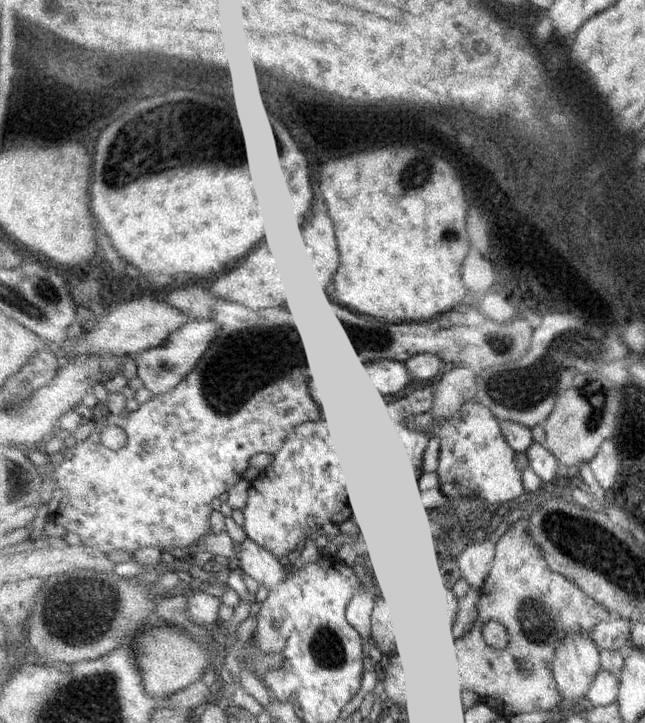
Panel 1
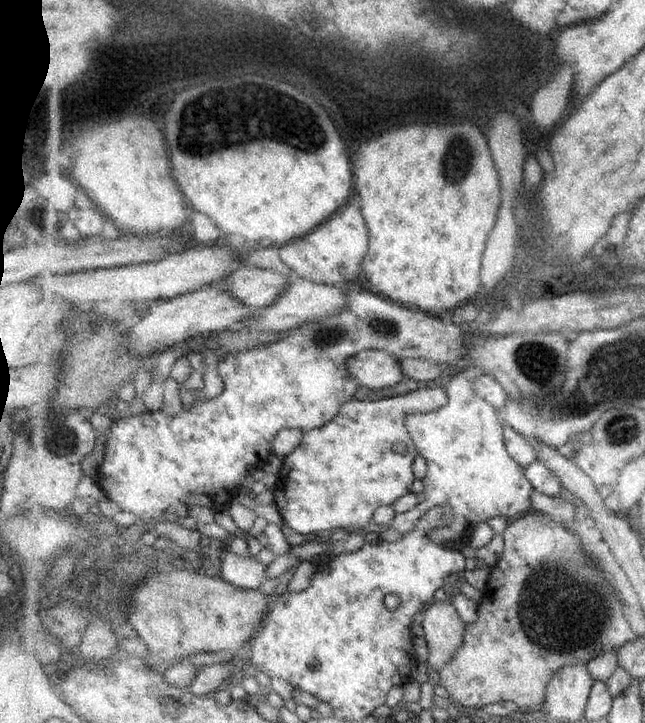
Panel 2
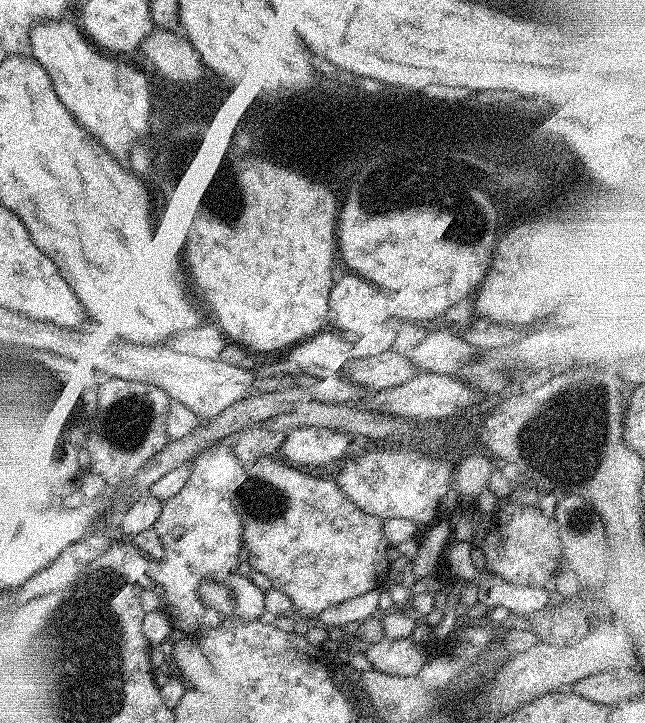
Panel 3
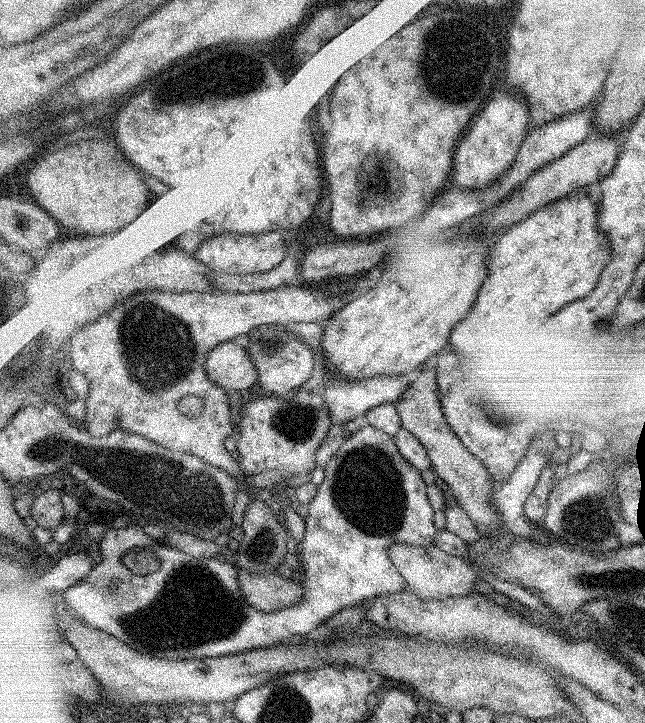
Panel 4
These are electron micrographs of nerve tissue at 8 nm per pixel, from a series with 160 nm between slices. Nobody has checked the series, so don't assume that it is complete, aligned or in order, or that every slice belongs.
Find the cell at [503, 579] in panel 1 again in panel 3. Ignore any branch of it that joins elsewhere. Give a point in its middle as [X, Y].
[81, 670]

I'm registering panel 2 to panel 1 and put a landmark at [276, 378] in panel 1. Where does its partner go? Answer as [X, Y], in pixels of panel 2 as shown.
[328, 351]

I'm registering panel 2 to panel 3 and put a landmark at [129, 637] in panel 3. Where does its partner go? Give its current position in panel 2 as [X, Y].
[523, 570]

